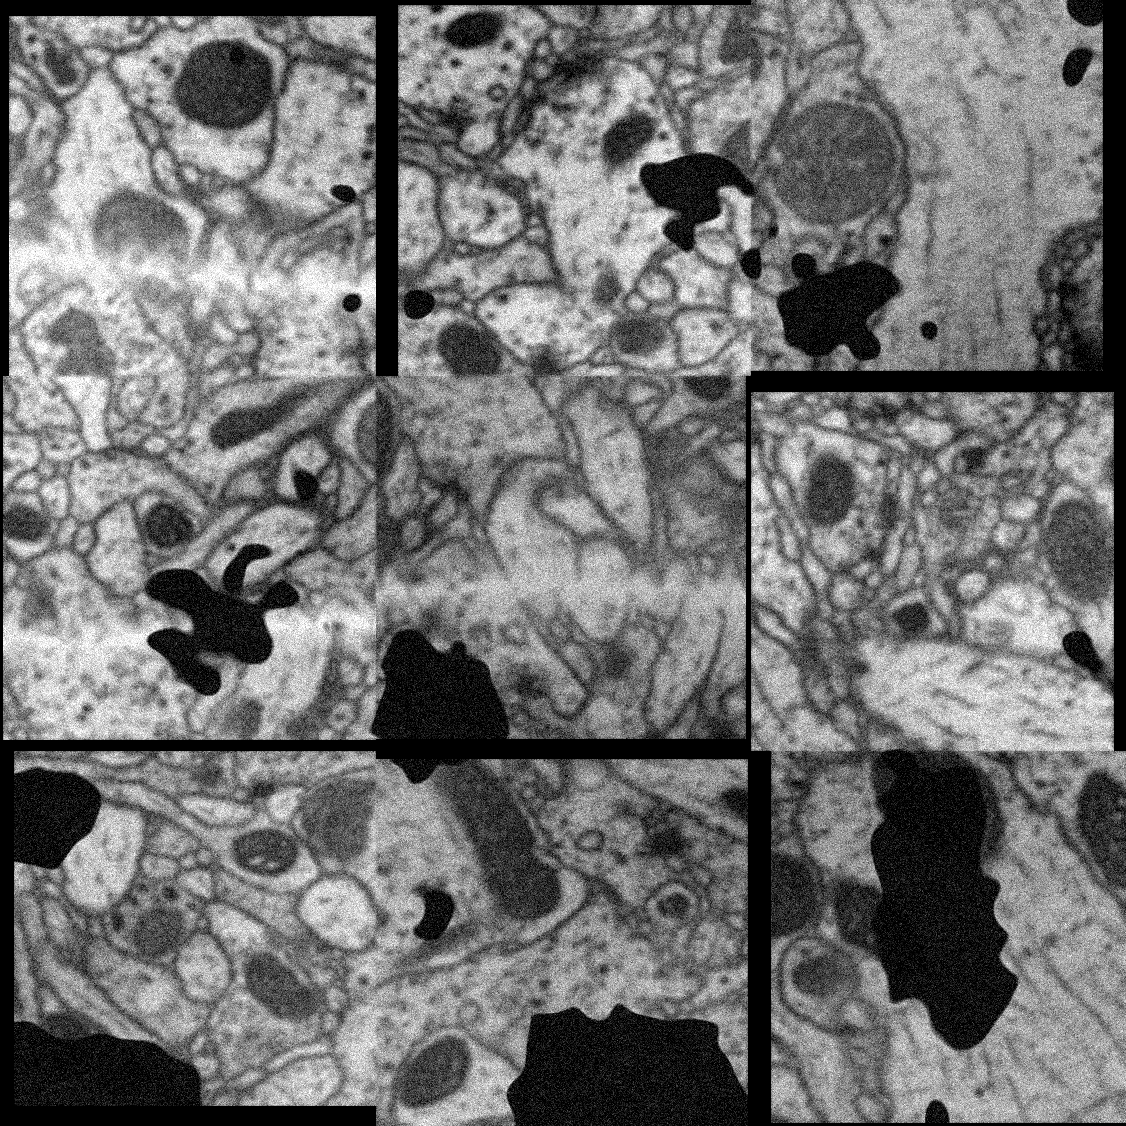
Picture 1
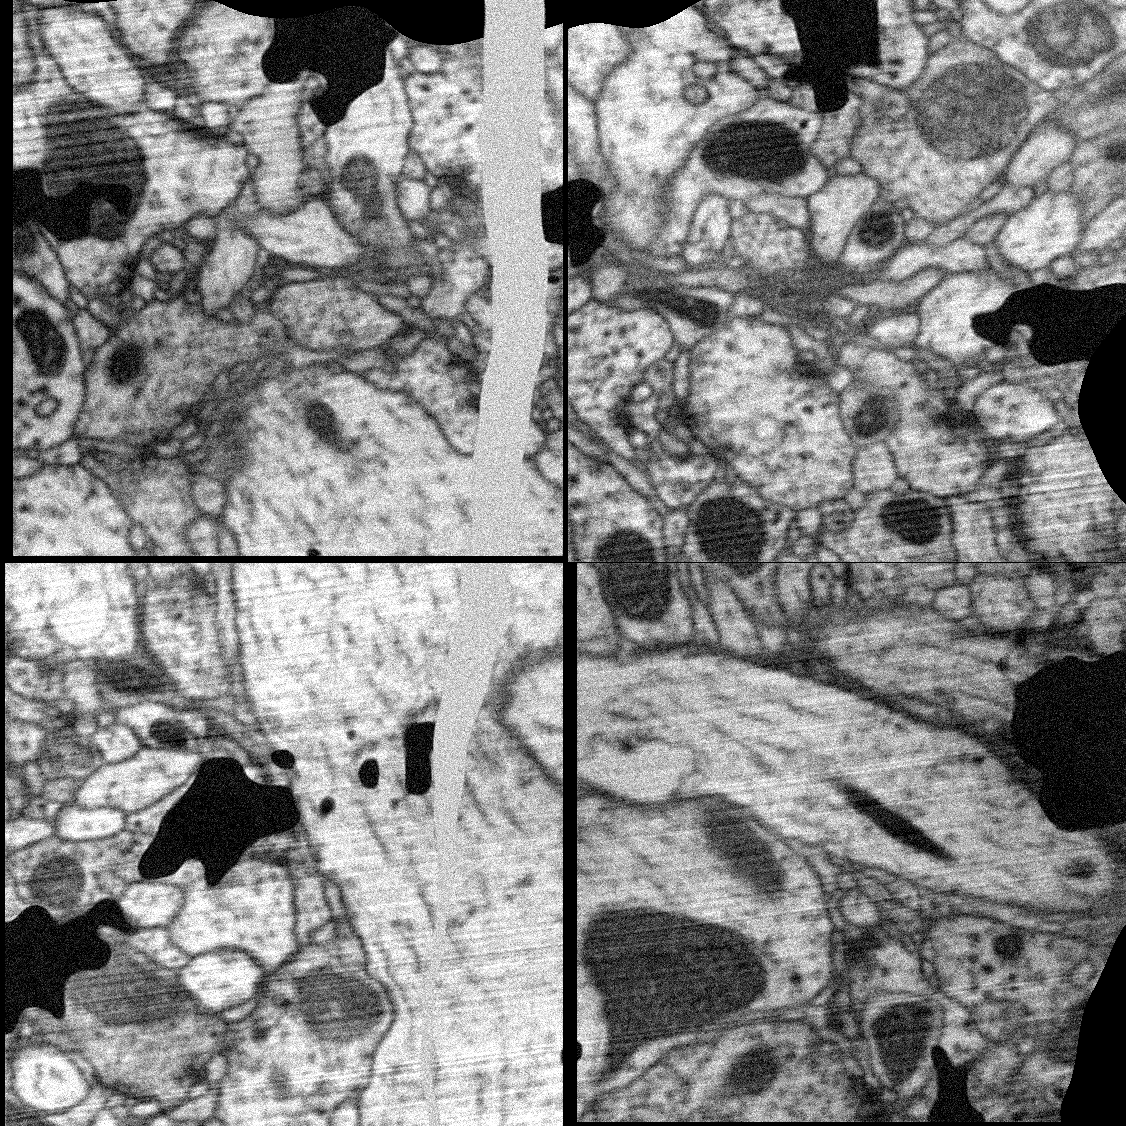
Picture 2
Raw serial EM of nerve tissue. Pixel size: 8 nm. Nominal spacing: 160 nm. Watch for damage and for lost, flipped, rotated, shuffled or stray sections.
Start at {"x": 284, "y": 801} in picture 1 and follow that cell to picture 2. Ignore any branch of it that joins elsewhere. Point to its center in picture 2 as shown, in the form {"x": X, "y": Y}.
{"x": 151, "y": 904}

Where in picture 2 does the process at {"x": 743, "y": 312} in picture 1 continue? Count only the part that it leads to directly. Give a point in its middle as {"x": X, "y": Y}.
{"x": 157, "y": 725}

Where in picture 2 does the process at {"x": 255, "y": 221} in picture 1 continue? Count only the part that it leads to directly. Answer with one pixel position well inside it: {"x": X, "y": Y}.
{"x": 646, "y": 130}

